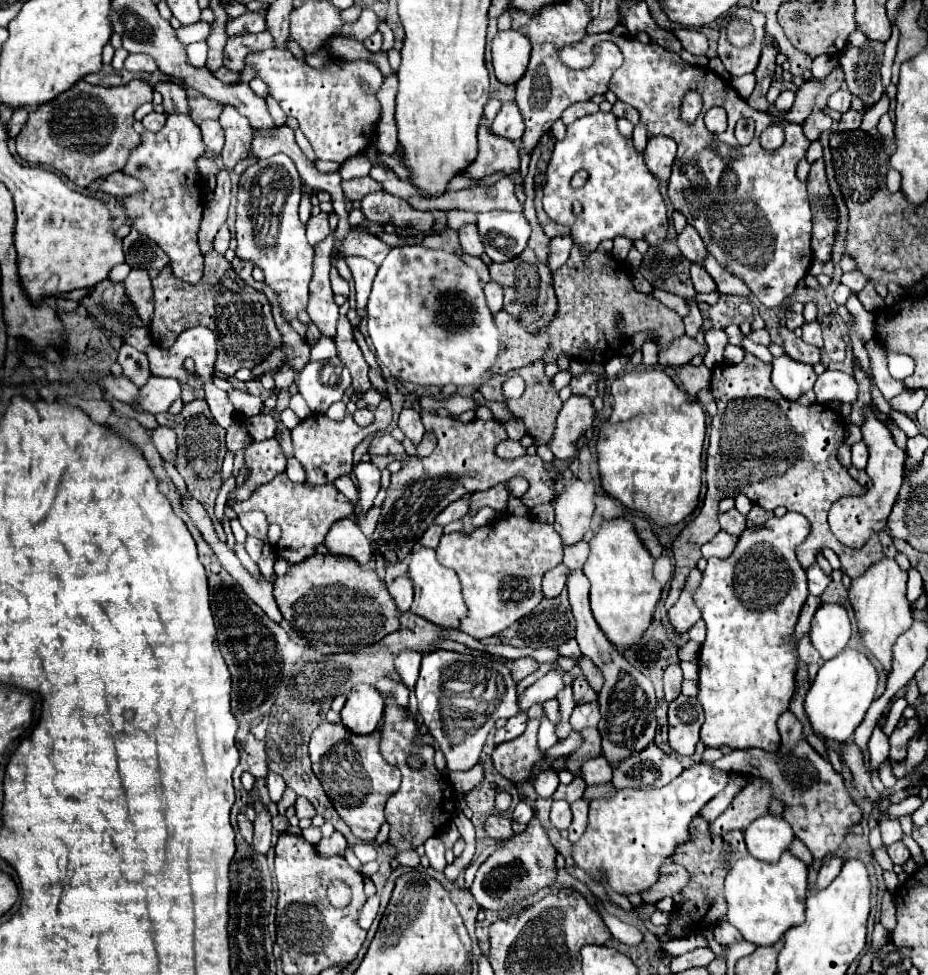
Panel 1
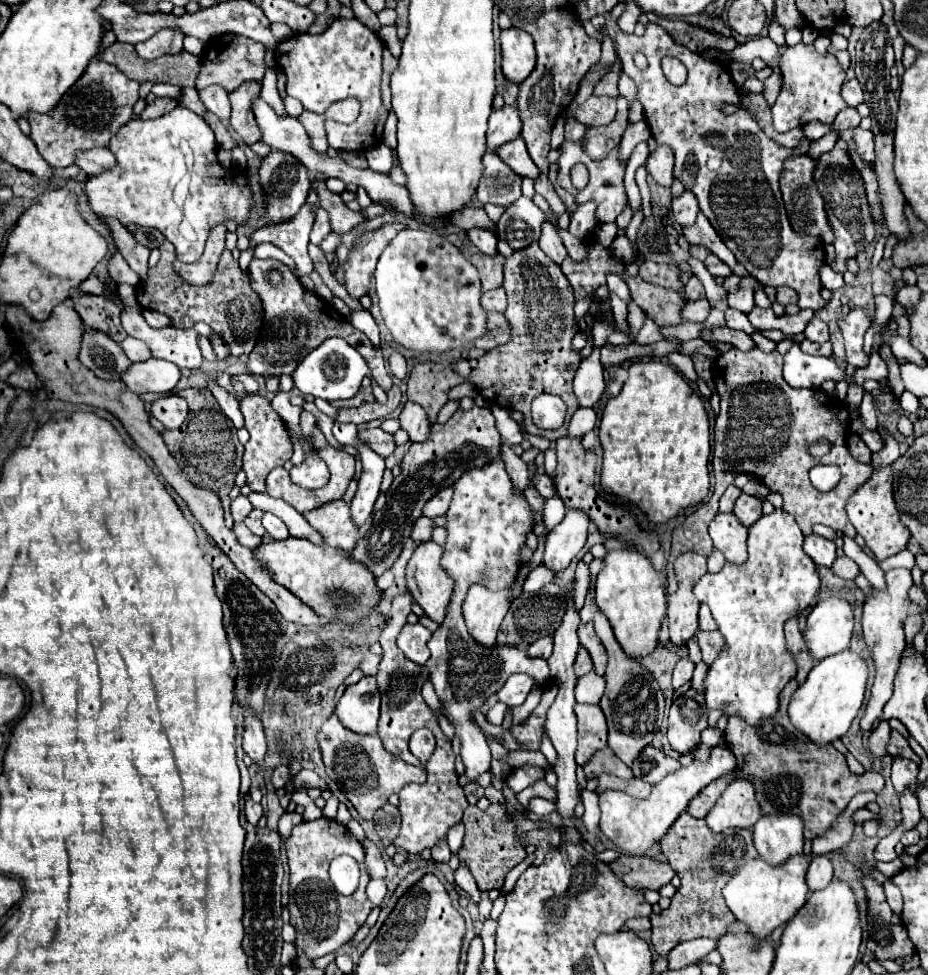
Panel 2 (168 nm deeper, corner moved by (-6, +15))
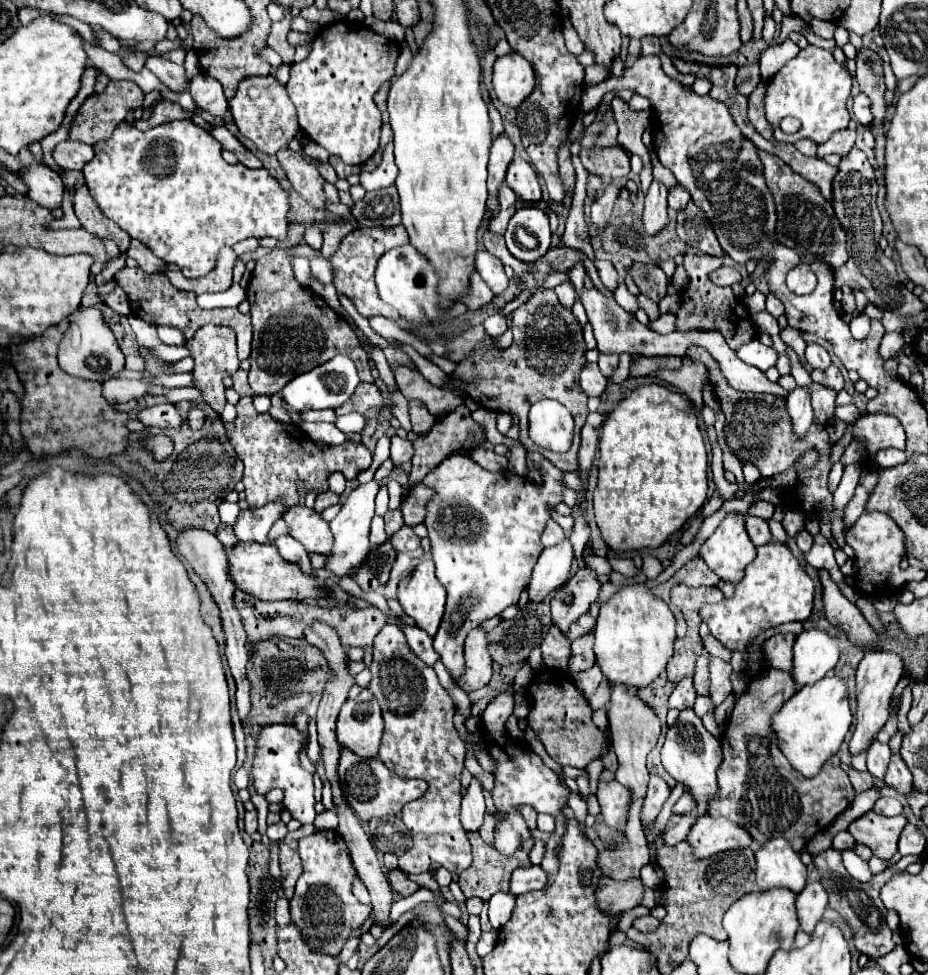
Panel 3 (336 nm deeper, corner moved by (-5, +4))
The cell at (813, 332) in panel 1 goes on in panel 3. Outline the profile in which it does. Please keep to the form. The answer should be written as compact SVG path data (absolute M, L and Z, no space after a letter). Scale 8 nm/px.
M808 343L806 347L806 361L812 365L812 367L818 367L818 369L826 369L830 365L830 355L828 351L818 345L818 343Z

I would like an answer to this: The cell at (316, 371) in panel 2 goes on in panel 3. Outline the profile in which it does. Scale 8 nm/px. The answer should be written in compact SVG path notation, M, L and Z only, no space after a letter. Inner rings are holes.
M336 355L334 359L330 359L330 363L322 363L322 365L314 367L314 371L302 373L296 379L292 379L282 389L282 397L296 411L304 411L304 409L336 409L336 407L344 405L354 395L358 383L360 383L360 379L358 379L358 369L354 367L354 361L346 359L346 355ZM312 405L330 405L330 407L312 407Z

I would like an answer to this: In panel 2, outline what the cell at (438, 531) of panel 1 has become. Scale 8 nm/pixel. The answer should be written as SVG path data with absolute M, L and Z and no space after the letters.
M421 516L421 518L419 518L419 520L415 520L415 524L413 524L411 538L413 538L417 544L431 540L431 528L433 528L433 526L435 526L435 524L433 524L433 520L431 520L431 518Z

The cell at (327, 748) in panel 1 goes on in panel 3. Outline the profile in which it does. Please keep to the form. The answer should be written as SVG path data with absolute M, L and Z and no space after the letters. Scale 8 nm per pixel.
M340 747L340 763L338 763L338 779L346 801L354 809L354 813L362 821L370 821L374 817L396 815L408 801L414 801L426 793L426 781L422 779L404 779L392 773L378 757L362 759L352 751Z

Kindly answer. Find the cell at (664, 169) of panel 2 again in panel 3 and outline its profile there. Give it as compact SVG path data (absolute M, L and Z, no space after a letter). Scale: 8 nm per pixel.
M652 181L650 189L646 193L644 215L642 215L644 229L646 229L648 235L654 235L662 227L666 227L666 223L668 223L668 215L666 215L668 203L666 203L666 199L668 199L668 189L662 183Z

